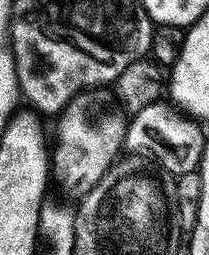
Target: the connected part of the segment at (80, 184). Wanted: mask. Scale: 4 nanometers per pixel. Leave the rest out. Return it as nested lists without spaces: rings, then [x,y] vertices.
[[[89,87],[65,105],[56,121],[58,134],[52,137],[52,185],[66,197],[81,199],[119,160],[126,143],[128,113],[109,88]]]

